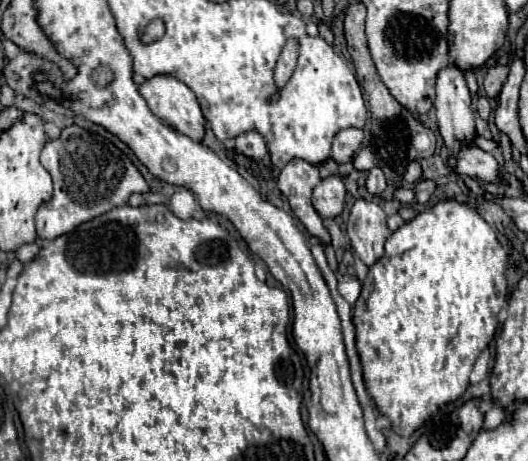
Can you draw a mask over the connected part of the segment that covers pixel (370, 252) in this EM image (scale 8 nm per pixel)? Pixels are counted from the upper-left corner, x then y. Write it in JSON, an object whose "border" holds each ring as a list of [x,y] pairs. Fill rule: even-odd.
{"border":[[[357,200],[347,222],[347,236],[353,254],[365,264],[373,266],[383,256],[383,244],[389,236],[387,214],[375,202]]]}

